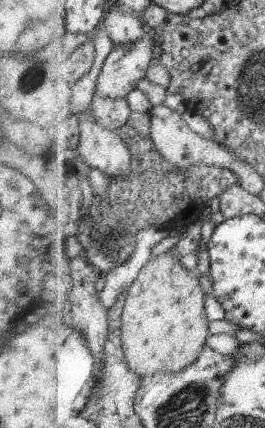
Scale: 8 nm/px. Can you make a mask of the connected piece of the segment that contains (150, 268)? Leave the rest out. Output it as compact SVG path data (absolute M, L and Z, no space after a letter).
M168 252L157 257L150 265L145 265L141 275L127 294L124 312L124 349L133 369L143 378L157 373L177 373L187 369L199 360L208 346L211 337L211 325L205 311L207 294L197 270L189 271L181 264L178 252Z

